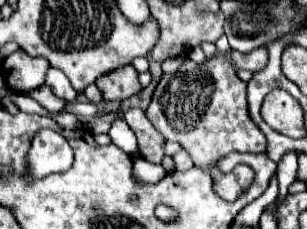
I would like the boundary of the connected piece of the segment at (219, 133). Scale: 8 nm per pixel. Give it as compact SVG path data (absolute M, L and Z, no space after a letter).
M215 54L203 64L195 64L187 58L175 74L165 74L145 114L165 140L181 144L193 164L207 170L211 176L217 174L215 166L219 158L231 152L261 154L267 150L265 134L249 118L247 84L239 80L235 66L223 54Z

